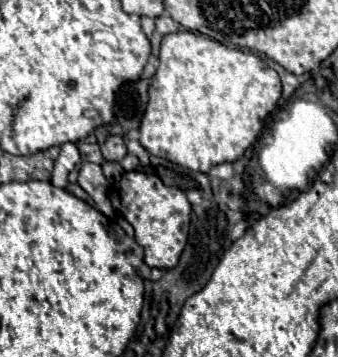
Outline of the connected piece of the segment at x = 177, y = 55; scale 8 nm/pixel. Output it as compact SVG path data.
M175 32L161 40L159 68L151 78L149 104L141 118L141 146L153 156L165 158L173 164L195 172L209 172L221 162L235 162L255 142L263 128L263 120L273 112L281 96L281 80L275 70L265 66L261 58L251 52L227 48L217 40L195 32Z

